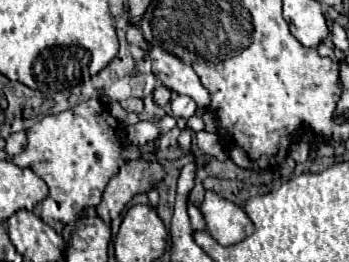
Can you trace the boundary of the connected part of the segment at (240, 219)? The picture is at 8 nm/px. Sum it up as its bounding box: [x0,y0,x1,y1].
[201,190,253,246]

